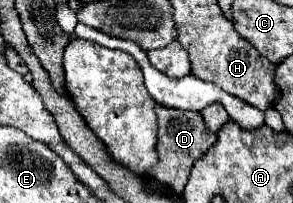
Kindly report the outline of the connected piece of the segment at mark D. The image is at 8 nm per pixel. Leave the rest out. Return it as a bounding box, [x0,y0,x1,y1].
[155,106,217,186]

